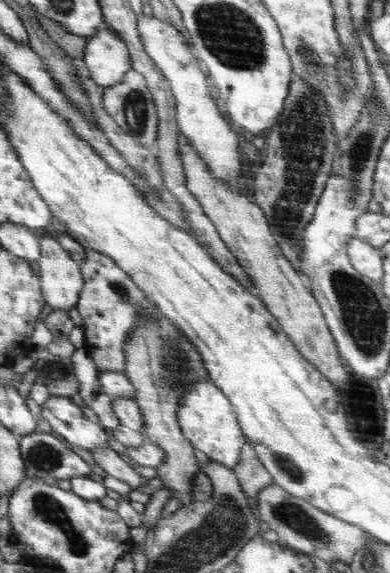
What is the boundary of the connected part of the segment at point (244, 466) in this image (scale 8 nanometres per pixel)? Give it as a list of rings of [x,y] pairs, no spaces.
[[[250,440],[242,448],[241,460],[232,469],[235,471],[237,482],[239,482],[242,491],[252,501],[259,492],[273,484],[272,477],[258,459],[258,454],[252,447]]]

